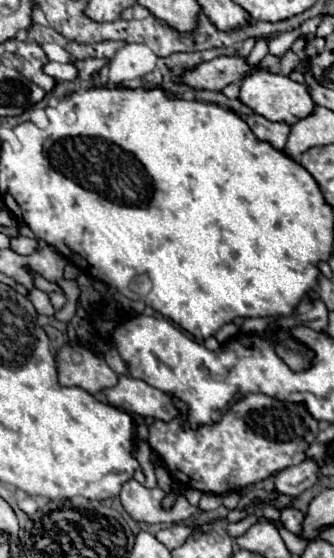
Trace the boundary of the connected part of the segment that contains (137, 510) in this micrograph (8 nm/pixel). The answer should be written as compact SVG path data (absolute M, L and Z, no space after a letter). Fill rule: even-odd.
M134 478L122 486L120 500L122 500L122 506L126 508L126 512L134 520L148 522L148 524L184 522L198 512L198 508L190 506L186 500L178 500L180 504L176 504L172 510L164 510L162 508L162 490L160 488L148 490ZM186 504L188 504L188 516L186 516Z

